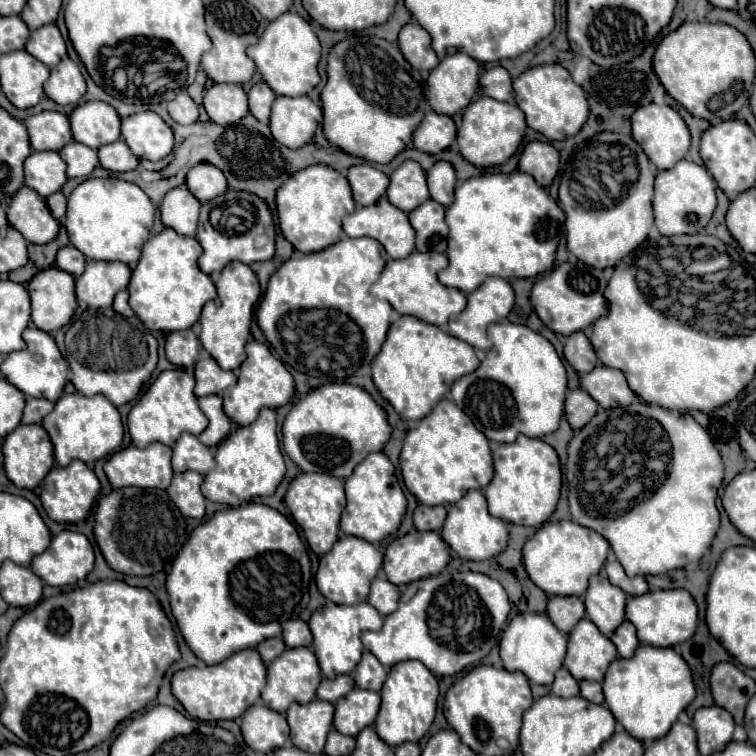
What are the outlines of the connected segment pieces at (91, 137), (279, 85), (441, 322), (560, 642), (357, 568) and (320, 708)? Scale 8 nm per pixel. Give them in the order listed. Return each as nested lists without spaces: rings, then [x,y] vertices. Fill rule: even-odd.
[[[88,101],[70,113],[72,137],[92,149],[120,139],[120,117],[104,101]]]
[[[288,11],[280,15],[276,21],[272,21],[266,27],[264,35],[260,37],[258,45],[248,47],[248,57],[252,57],[264,83],[276,95],[286,95],[286,97],[306,95],[320,83],[320,73],[318,73],[320,41],[312,31],[310,23],[294,11]]]
[[[410,253],[406,259],[388,261],[380,279],[370,287],[370,293],[376,299],[384,299],[396,309],[400,315],[412,315],[424,323],[446,327],[452,315],[458,315],[466,305],[466,295],[458,289],[444,287],[438,281],[438,271],[448,265],[446,255],[442,253]]]
[[[518,613],[502,633],[500,659],[506,671],[522,671],[530,683],[552,685],[554,673],[562,667],[566,637],[552,625],[546,613]]]
[[[342,537],[334,543],[332,551],[320,559],[320,567],[316,571],[316,587],[332,603],[346,603],[346,605],[362,603],[368,599],[370,583],[380,571],[380,567],[382,567],[382,553],[372,543],[358,537]]]
[[[314,699],[308,705],[290,705],[286,719],[292,743],[306,753],[322,753],[326,735],[332,729],[334,705]]]

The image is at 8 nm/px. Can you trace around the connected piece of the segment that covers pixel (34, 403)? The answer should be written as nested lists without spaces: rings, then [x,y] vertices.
[[[26,399],[26,407],[24,407],[24,417],[22,423],[40,423],[50,411],[52,411],[52,403],[44,401],[44,399]]]

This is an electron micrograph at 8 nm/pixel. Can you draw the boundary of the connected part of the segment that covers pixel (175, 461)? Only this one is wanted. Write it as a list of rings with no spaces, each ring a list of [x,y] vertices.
[[[182,433],[180,441],[174,445],[172,455],[172,469],[174,473],[184,473],[188,469],[206,475],[216,469],[216,461],[212,451],[200,443],[200,439],[192,433]]]

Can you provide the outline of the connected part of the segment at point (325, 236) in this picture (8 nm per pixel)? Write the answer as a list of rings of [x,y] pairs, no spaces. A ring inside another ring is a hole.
[[[310,165],[288,177],[288,181],[276,189],[276,209],[282,235],[294,249],[300,253],[316,253],[340,239],[342,217],[354,211],[354,201],[346,177],[328,165]]]

